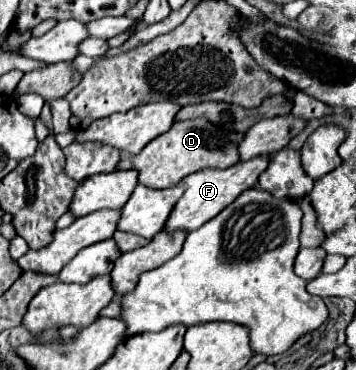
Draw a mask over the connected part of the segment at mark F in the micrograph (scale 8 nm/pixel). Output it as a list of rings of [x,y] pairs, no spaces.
[[[259,155],[259,157],[253,157],[249,161],[239,161],[227,169],[201,169],[197,173],[187,175],[181,181],[185,187],[185,193],[177,201],[165,229],[167,231],[175,231],[175,229],[193,231],[193,229],[201,227],[205,221],[213,219],[219,211],[223,211],[227,205],[231,205],[245,189],[251,189],[257,185],[257,179],[259,179],[261,171],[267,169],[269,159],[271,159],[271,155]]]

